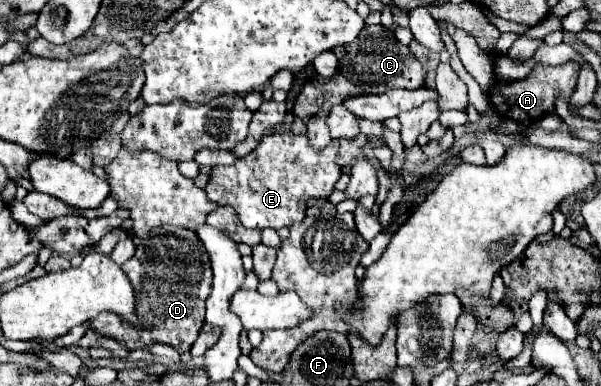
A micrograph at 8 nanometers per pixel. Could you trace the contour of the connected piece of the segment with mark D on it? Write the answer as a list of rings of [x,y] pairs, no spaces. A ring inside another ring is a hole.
[[[156,228],[140,242],[140,246],[136,246],[136,254],[122,266],[122,270],[136,290],[138,316],[154,328],[136,330],[130,322],[124,322],[116,314],[104,312],[90,320],[92,330],[120,340],[120,344],[128,350],[142,348],[142,344],[150,346],[154,342],[168,342],[178,352],[190,350],[204,324],[204,300],[212,288],[212,268],[202,256],[198,236],[188,228]]]

